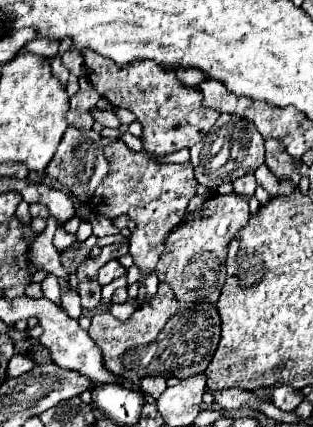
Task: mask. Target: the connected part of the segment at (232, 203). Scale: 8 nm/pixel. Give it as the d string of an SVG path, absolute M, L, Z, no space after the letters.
M239 194L211 196L195 218L183 220L165 242L165 252L161 254L155 272L159 282L167 282L177 300L191 300L191 302L211 302L215 304L221 288L225 284L225 258L227 246L233 236L249 222L249 204Z

